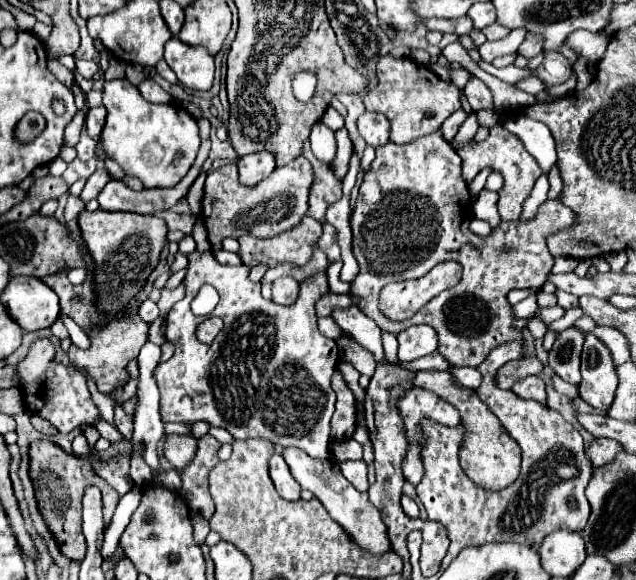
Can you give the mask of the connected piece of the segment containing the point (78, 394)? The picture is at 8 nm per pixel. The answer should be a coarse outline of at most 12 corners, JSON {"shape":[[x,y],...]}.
{"shape":[[35,339],[17,365],[29,413],[59,433],[95,425],[85,373]]}

